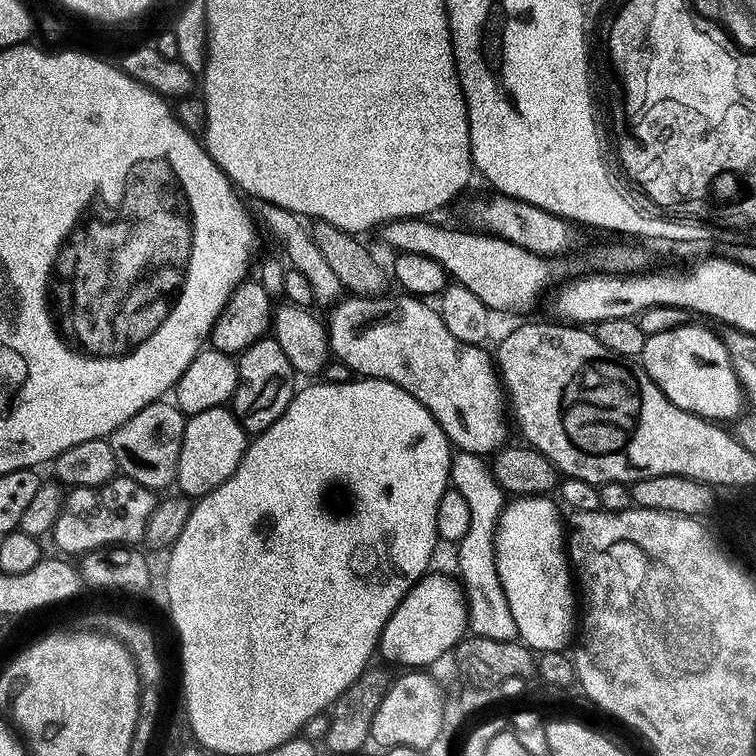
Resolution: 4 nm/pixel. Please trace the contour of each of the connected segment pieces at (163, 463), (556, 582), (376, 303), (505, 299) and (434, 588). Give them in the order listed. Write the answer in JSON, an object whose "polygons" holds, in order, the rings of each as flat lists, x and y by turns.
{"polygons":[[[164,398,138,410,134,418,122,422,122,426,118,426,106,438,116,459,117,469,123,475,153,490,161,490,160,488,166,487,167,484,171,485,176,479,178,454,182,446,185,423,184,413,175,403]],[[547,495,517,496,509,499,504,505,504,512,496,527,498,578,502,582,502,590,506,594,510,614,514,614,517,637,536,654,564,652,567,649,568,639,572,636,572,627,575,624,577,627,578,624,578,596,574,591,573,573,572,576,568,573,570,561,566,547,566,524,562,516,560,520,561,509,557,501,553,500]],[[399,294,394,298,391,296,379,296,379,297,366,297,366,296,354,296,349,295,343,297,329,312,330,316,326,318,326,329,328,334,328,345,331,355,337,360,346,365,354,373,363,379,372,380,386,380,394,382,400,389,406,390,411,397,417,398,418,402,426,406,430,410,430,414,434,417,435,421,442,426,443,432,446,434,449,443,457,450,461,452,470,453,472,455,488,456,503,447,503,444,507,441,506,438,506,426,502,418,502,406,504,407,504,396,502,393,502,386,499,382,498,372,495,368,491,355,484,352,484,348,481,345,468,344,459,342,458,338,454,338,450,334,450,330,446,329,446,324,442,322,442,318,439,311,432,305,428,306,427,301,424,301,421,297,410,296,407,294]],[[421,217,389,221,381,227,380,234,396,252,418,253,434,258,455,283,466,286,492,312,528,312,539,302,540,295,548,287,553,287,552,279,560,268,559,259,539,256,489,233,454,230,432,222]],[[426,574,407,592,394,614,390,614,380,635,379,655,384,655,392,664,405,664,403,667,408,670,424,670,429,667,427,664,442,659,444,655,447,657,469,631,468,601,464,599,463,587,453,577,452,581,448,576,432,575]]]}

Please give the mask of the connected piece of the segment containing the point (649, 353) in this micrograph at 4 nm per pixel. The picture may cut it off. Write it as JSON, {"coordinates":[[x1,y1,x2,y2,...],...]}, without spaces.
{"coordinates":[[685,322,677,328,645,335,639,359,649,378,674,406,710,422,732,422,741,415,742,392,732,371,732,361,728,359,727,343,723,339,715,340,698,325]]}

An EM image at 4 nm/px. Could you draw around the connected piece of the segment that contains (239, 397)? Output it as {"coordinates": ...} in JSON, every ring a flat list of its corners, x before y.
{"coordinates":[[271,338,256,340,245,352,239,353,236,369,238,386,230,401,231,410,245,432,262,433,282,416,286,406,290,406,298,391,298,373,290,366,290,358,286,358,282,346]]}

